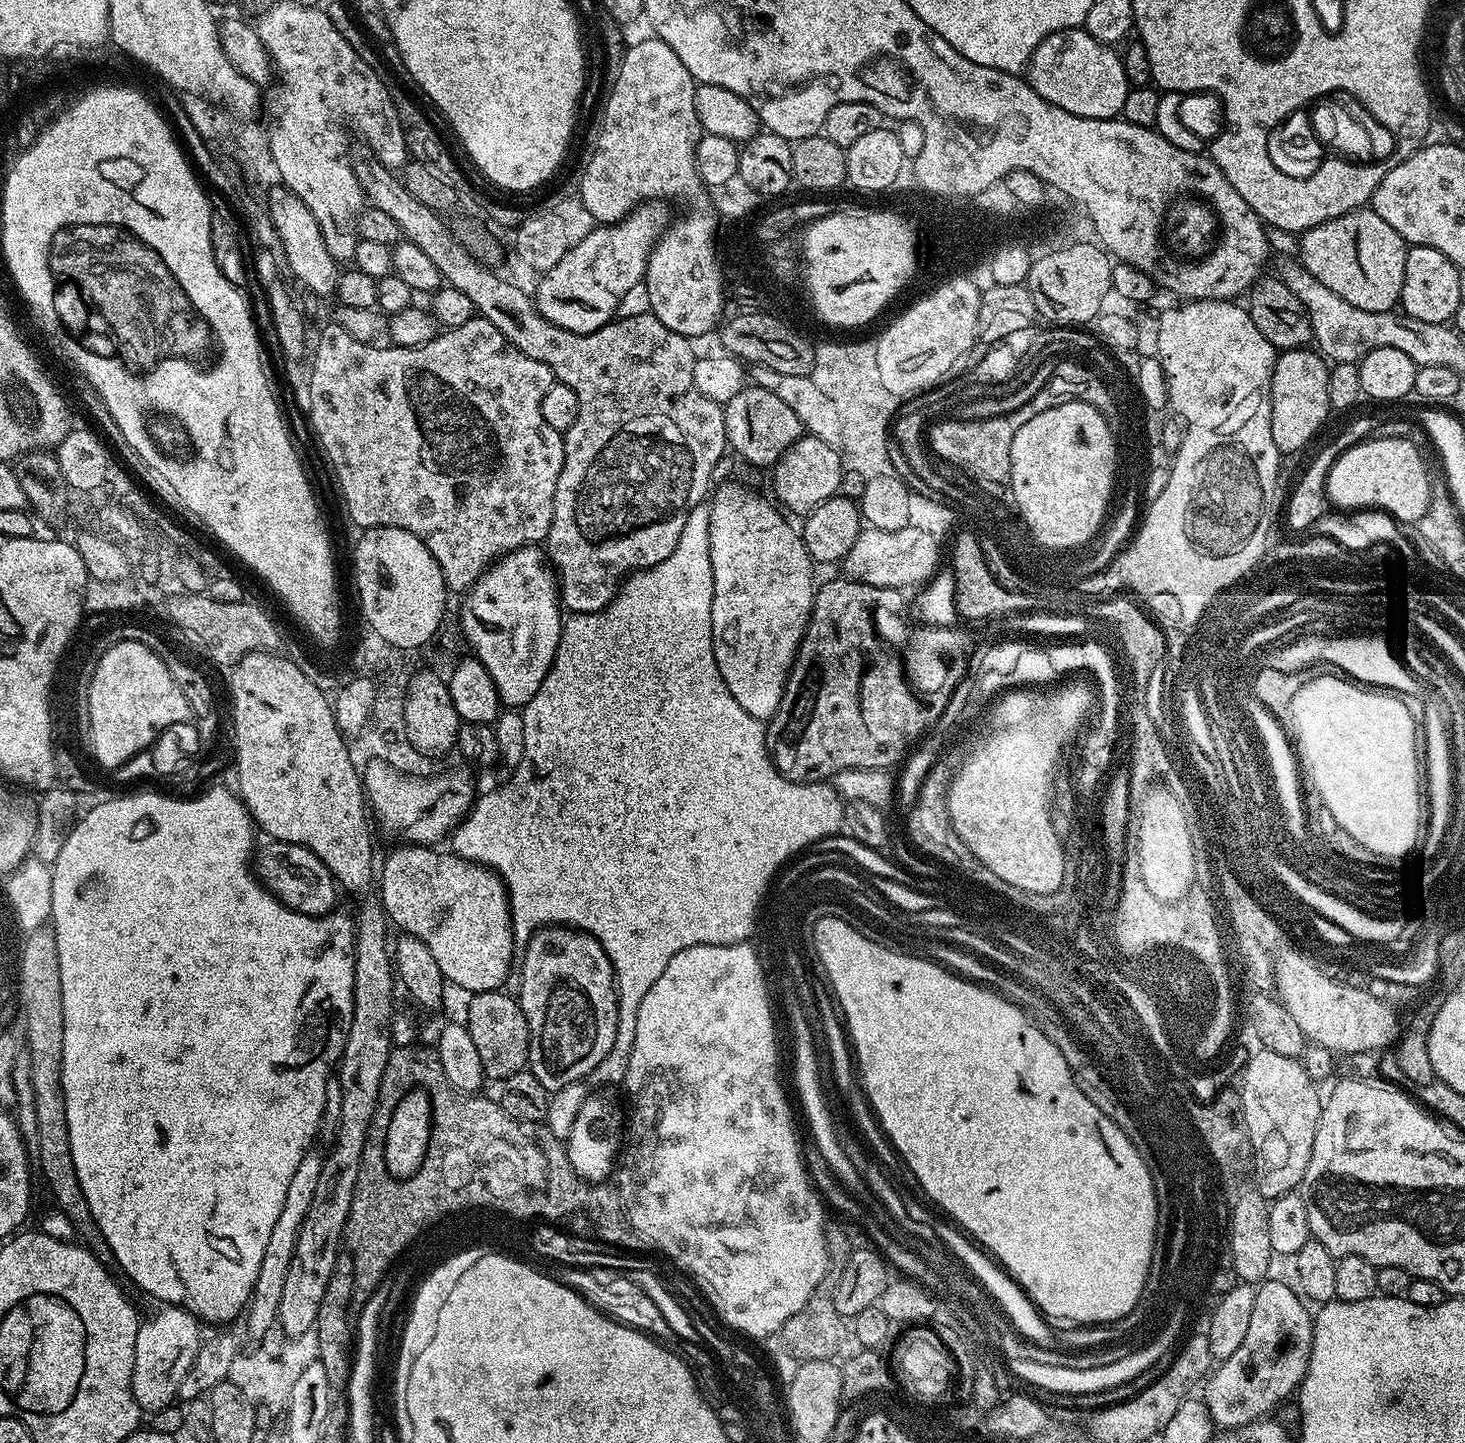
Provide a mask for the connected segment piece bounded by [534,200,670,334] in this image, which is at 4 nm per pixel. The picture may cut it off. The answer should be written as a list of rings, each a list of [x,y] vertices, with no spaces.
[[[649,200],[637,204],[633,212],[624,217],[619,224],[596,226],[583,238],[575,241],[564,257],[539,278],[540,285],[534,291],[534,303],[540,312],[554,326],[562,326],[562,330],[570,330],[574,334],[590,334],[617,315],[616,307],[620,304],[620,296],[641,287],[644,272],[648,269],[648,255],[652,247],[664,233],[670,223],[669,205],[659,200]]]

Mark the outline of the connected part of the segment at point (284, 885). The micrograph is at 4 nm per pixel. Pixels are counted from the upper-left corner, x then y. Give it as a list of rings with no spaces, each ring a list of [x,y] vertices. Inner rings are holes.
[[[272,840],[254,856],[254,871],[257,880],[279,898],[287,908],[307,916],[327,916],[336,904],[338,885],[330,874],[326,862],[318,858],[306,846],[287,844],[281,840]]]

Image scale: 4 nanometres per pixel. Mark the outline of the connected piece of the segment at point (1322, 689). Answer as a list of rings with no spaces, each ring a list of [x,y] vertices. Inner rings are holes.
[[[1329,674],[1313,675],[1302,684],[1298,692],[1292,697],[1286,711],[1286,718],[1292,723],[1290,736],[1294,741],[1299,767],[1305,773],[1308,771],[1308,776],[1312,779],[1313,786],[1316,787],[1315,795],[1326,806],[1330,806],[1330,814],[1334,814],[1338,826],[1342,826],[1342,830],[1346,830],[1346,834],[1350,834],[1357,842],[1362,842],[1362,846],[1366,846],[1366,850],[1374,850],[1374,854],[1397,858],[1407,857],[1412,852],[1414,838],[1417,837],[1419,794],[1414,752],[1414,720],[1410,718],[1410,713],[1400,701],[1399,695],[1385,694],[1380,690],[1365,690],[1359,683],[1345,677],[1332,677]]]

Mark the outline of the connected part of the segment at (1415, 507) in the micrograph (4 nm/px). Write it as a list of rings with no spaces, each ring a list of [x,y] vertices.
[[[1369,438],[1362,444],[1353,444],[1330,470],[1329,501],[1340,510],[1379,510],[1397,522],[1415,525],[1430,506],[1430,478],[1429,465],[1424,464],[1414,445],[1412,440],[1402,438]]]

